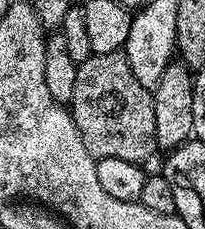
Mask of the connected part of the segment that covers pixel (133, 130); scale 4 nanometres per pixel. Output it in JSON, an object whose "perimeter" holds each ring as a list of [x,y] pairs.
{"perimeter":[[[93,53],[88,60],[80,62],[76,72],[76,88],[72,92],[68,109],[84,140],[84,148],[88,148],[88,152],[95,160],[111,158],[146,164],[146,161],[158,150],[154,95],[148,88],[144,88],[144,84],[140,84],[140,80],[136,80],[136,76],[132,76],[132,68],[126,62],[125,53]]]}

